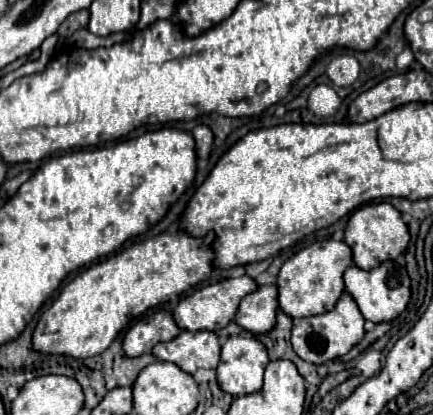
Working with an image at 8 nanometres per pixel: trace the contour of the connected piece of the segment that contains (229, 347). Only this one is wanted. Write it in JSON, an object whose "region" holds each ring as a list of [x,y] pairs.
{"region":[[[229,336],[217,366],[219,386],[235,398],[253,394],[263,384],[267,362],[267,348],[255,336]]]}

